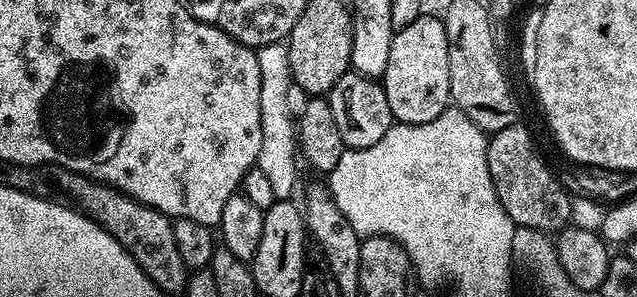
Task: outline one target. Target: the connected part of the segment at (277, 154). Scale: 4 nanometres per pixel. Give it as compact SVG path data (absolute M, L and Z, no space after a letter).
M286 44L264 45L258 50L258 67L261 68L261 148L256 168L263 171L272 186L276 200L290 200L297 181L297 129L293 109L289 105L289 91L293 89Z

